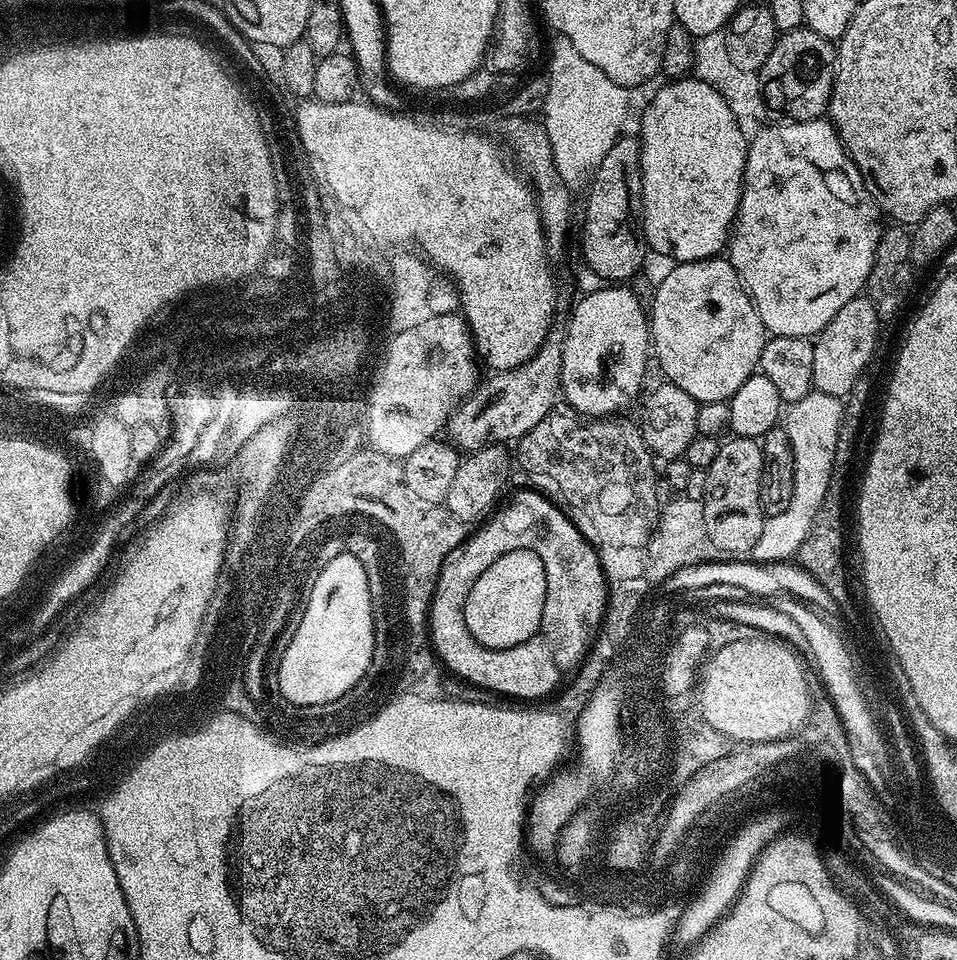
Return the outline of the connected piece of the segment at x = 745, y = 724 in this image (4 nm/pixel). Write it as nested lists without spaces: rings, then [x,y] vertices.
[[[756,639],[760,640],[732,640],[722,645],[716,653],[713,651],[707,657],[702,668],[706,674],[704,710],[710,714],[712,727],[726,729],[726,735],[733,742],[749,740],[752,743],[766,743],[767,740],[786,739],[804,727],[814,708],[814,701],[808,693],[808,680],[804,677],[804,664],[800,660],[792,661],[792,656],[786,654],[788,644],[782,639]]]

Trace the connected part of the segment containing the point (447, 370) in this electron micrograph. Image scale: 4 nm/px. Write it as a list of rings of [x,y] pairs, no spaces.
[[[448,314],[444,320],[434,316],[426,326],[403,331],[403,334],[394,338],[392,352],[388,352],[388,361],[384,363],[384,376],[378,377],[376,396],[370,401],[370,431],[372,440],[376,440],[376,449],[384,448],[384,453],[408,456],[445,431],[452,413],[475,391],[481,376],[476,369],[478,357],[474,337],[463,315]]]

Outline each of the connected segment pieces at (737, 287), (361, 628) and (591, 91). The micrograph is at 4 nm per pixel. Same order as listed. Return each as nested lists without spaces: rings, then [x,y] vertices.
[[[727,258],[695,260],[685,264],[676,262],[669,268],[672,269],[661,278],[660,285],[657,286],[656,293],[652,296],[652,308],[650,304],[650,348],[654,353],[655,363],[656,360],[660,363],[660,368],[664,371],[663,379],[667,383],[686,390],[686,394],[690,394],[690,398],[694,398],[697,404],[722,402],[723,400],[731,401],[732,395],[738,390],[738,386],[742,386],[742,382],[746,382],[746,378],[753,376],[757,369],[759,369],[762,346],[766,339],[762,318],[758,318],[758,310],[754,306],[754,302],[748,296],[748,292],[744,289],[744,284],[740,280],[739,274],[736,273],[734,266]]]
[[[342,553],[322,567],[307,597],[307,604],[299,613],[300,625],[292,632],[292,641],[280,652],[277,680],[281,693],[292,704],[314,706],[329,704],[342,698],[346,682],[353,680],[362,670],[362,662],[367,661],[367,647],[370,646],[368,633],[368,605],[370,586],[361,562],[351,553]]]
[[[557,35],[555,39],[546,70],[546,76],[552,81],[552,92],[548,95],[548,116],[545,118],[548,124],[543,137],[550,142],[560,181],[569,190],[577,190],[591,181],[602,158],[610,154],[620,139],[630,92],[582,58],[570,38]]]

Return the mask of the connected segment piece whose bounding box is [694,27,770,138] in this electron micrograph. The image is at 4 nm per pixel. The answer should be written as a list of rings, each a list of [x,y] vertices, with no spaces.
[[[719,28],[714,34],[706,34],[696,40],[695,79],[706,82],[726,98],[726,106],[734,114],[734,122],[738,122],[738,130],[746,137],[757,136],[769,123],[770,113],[764,104],[764,95],[760,92],[760,78],[753,68],[740,68],[732,61],[731,51],[726,39],[727,29]]]

